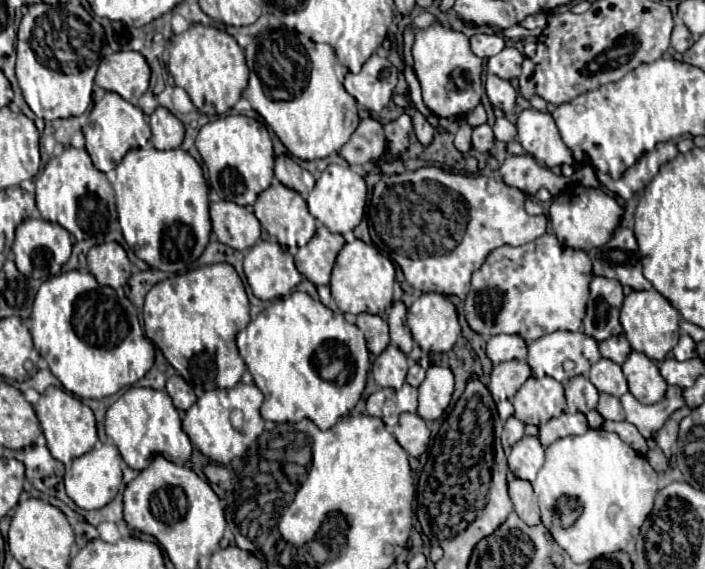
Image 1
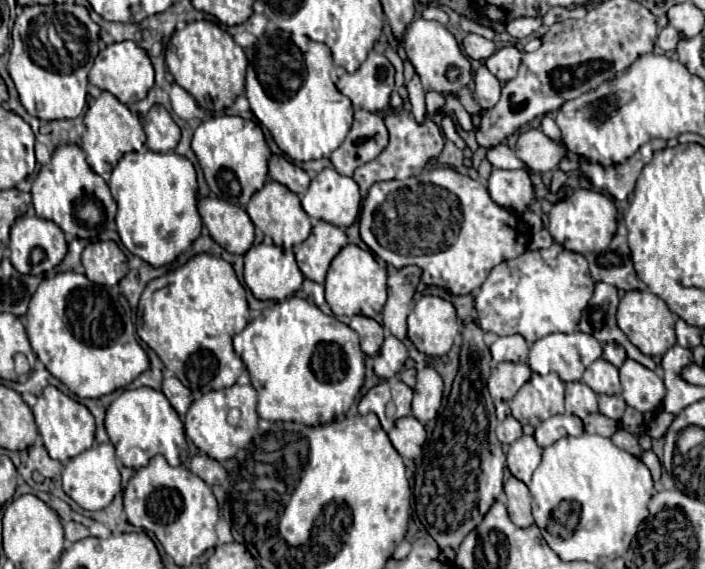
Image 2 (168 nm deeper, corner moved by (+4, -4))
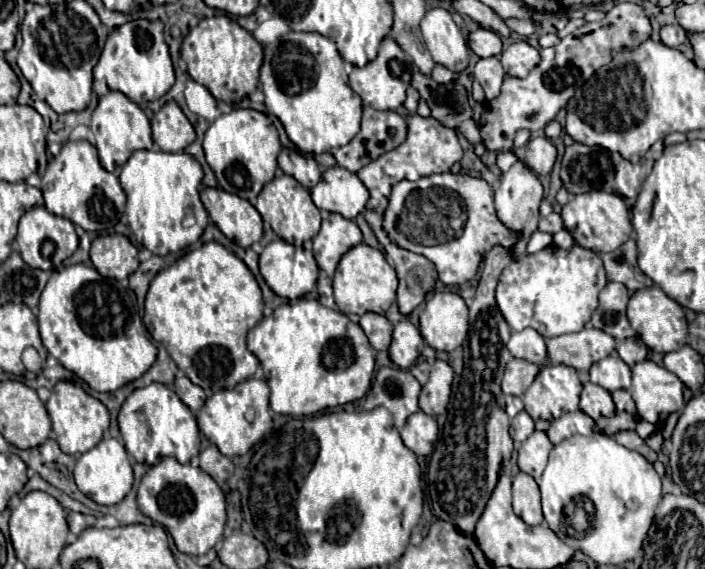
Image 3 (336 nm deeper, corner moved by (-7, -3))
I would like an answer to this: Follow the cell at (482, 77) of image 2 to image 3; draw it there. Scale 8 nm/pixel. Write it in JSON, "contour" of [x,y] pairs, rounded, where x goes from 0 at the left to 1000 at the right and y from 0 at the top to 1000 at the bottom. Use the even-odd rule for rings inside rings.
{"contour":[[[695,98],[695,102],[681,102],[681,105],[675,109],[672,134],[675,134],[675,141],[684,148],[684,155],[687,155],[687,162],[689,162],[689,172],[698,176],[698,172],[706,169],[718,127],[715,127],[709,105],[701,102],[701,98]]]}

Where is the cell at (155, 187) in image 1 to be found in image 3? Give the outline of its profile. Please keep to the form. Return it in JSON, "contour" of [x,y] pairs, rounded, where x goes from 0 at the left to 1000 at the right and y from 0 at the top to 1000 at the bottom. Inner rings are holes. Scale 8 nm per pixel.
{"contour":[[[193,264],[187,278],[173,295],[170,323],[173,334],[182,344],[179,355],[179,383],[182,397],[187,401],[193,422],[210,436],[216,446],[235,450],[241,443],[252,443],[275,429],[292,394],[295,394],[295,373],[289,369],[284,355],[284,327],[287,327],[287,292],[281,281],[264,267],[218,267],[218,264]],[[264,376],[275,376],[278,394],[270,401],[261,401]]]}

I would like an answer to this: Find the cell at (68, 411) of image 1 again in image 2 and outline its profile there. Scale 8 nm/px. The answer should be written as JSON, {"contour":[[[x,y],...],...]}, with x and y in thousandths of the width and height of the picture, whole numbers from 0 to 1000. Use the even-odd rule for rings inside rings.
{"contour":[[[81,680],[61,684],[47,715],[47,729],[70,803],[87,810],[89,817],[95,817],[98,807],[109,803],[115,793],[123,793],[135,779],[135,736],[126,726],[126,719],[109,708],[106,701],[95,698],[92,691],[87,691]]]}

